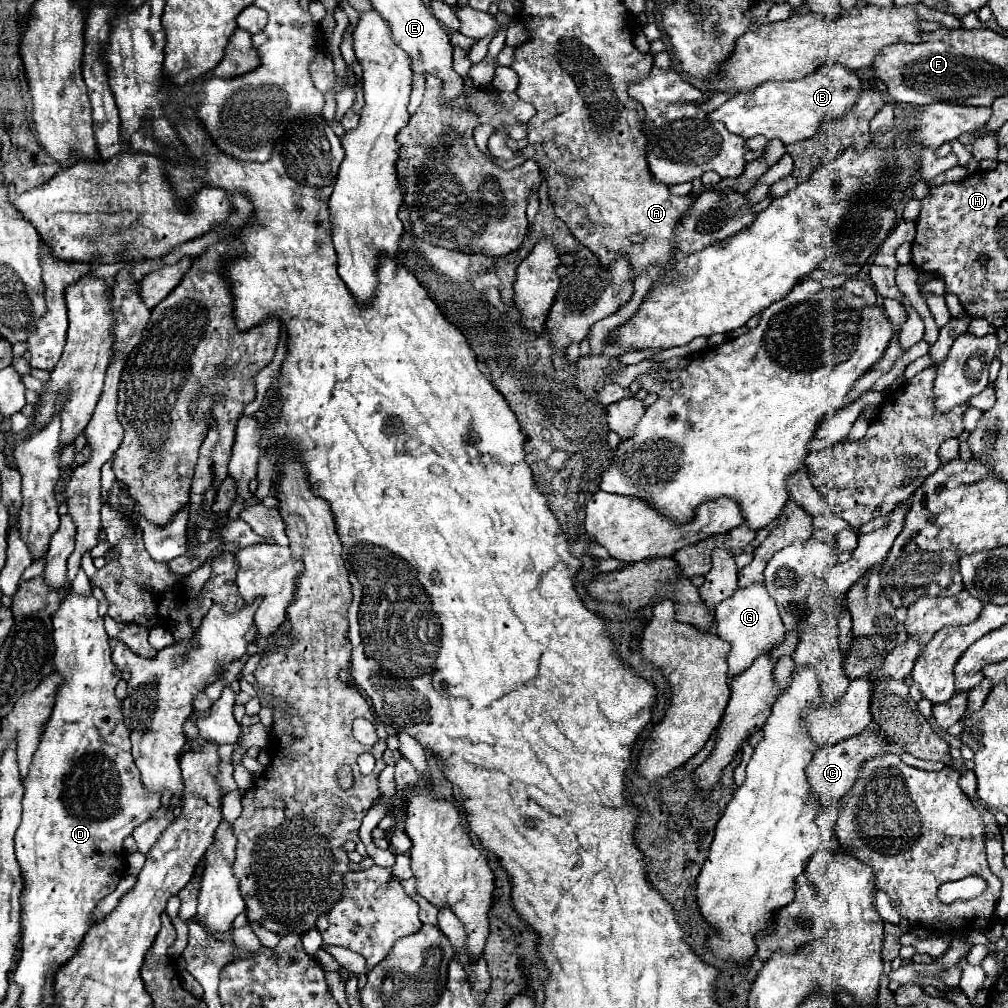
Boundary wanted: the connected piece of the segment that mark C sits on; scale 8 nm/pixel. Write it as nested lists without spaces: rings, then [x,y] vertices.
[[[864,730],[864,734],[858,734],[854,738],[846,738],[838,744],[832,744],[828,748],[818,750],[818,754],[814,756],[814,762],[808,766],[806,772],[810,778],[812,792],[818,794],[822,806],[828,808],[836,800],[840,800],[854,786],[864,762],[868,762],[870,758],[878,758],[882,754],[890,754],[892,752],[890,746],[892,746],[892,742],[886,742],[876,730]]]

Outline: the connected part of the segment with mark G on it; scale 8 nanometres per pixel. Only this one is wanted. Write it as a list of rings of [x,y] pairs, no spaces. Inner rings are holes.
[[[764,582],[738,586],[728,600],[718,602],[716,634],[722,640],[732,644],[732,650],[728,654],[730,676],[740,674],[740,670],[746,670],[754,662],[754,658],[758,658],[766,650],[770,652],[770,648],[774,648],[778,642],[784,640],[784,626],[782,626],[782,618],[778,614],[778,604],[774,602],[774,598],[770,598]]]

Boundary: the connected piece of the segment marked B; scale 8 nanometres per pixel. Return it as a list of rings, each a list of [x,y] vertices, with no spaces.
[[[828,66],[802,80],[762,82],[752,90],[752,94],[742,92],[732,96],[728,102],[710,112],[708,118],[722,122],[728,132],[746,140],[762,134],[768,140],[780,138],[784,144],[794,144],[812,138],[820,130],[824,118],[842,118],[842,114],[854,106],[858,94],[862,92],[860,86],[860,78],[852,70],[844,66]]]

